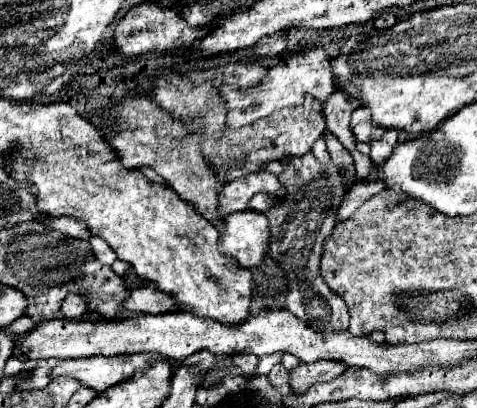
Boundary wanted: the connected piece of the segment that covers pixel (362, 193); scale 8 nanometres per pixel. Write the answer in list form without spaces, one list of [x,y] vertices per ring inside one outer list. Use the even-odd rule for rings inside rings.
[[[356,182],[352,192],[348,192],[348,200],[344,200],[344,208],[340,208],[340,222],[346,220],[348,216],[352,216],[352,212],[356,212],[356,208],[360,208],[360,204],[368,198],[372,198],[374,194],[386,190],[386,186],[382,182]]]

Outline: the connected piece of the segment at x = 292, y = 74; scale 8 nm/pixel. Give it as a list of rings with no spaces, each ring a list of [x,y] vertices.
[[[314,48],[306,54],[294,54],[288,60],[282,60],[278,66],[268,70],[268,74],[260,80],[260,84],[248,88],[246,92],[242,92],[238,86],[228,86],[228,84],[222,86],[220,96],[224,98],[224,104],[228,109],[225,129],[237,130],[256,122],[258,118],[270,116],[274,110],[280,110],[284,106],[304,104],[304,98],[308,94],[312,98],[326,102],[338,90],[338,82],[334,78],[330,62],[332,62],[332,56],[326,50]]]

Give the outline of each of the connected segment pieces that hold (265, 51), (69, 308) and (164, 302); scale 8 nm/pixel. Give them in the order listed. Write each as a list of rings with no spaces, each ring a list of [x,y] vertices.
[[[282,30],[282,32],[276,32],[272,36],[266,36],[266,38],[258,40],[256,50],[262,56],[278,56],[278,54],[282,54],[286,50],[286,42],[288,42],[286,30]]]
[[[68,294],[66,300],[62,302],[62,314],[66,318],[72,318],[72,320],[78,320],[80,316],[84,316],[86,312],[86,302],[84,302],[84,296],[78,296],[78,294]]]
[[[148,286],[130,290],[130,296],[124,302],[124,308],[130,312],[142,312],[142,314],[176,312],[176,304],[172,302],[172,296],[160,292],[158,288],[148,288]]]

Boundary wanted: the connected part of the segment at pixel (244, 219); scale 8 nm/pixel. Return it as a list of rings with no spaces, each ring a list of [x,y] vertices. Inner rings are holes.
[[[242,210],[224,216],[226,230],[220,236],[220,252],[242,268],[256,268],[268,252],[268,218],[262,212]]]

